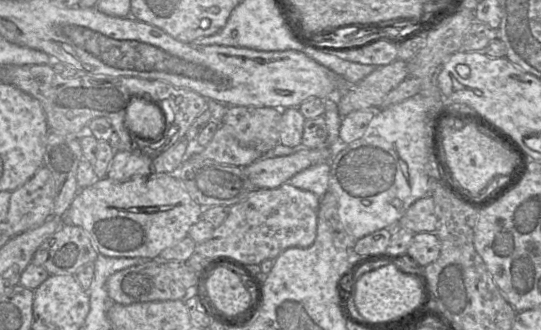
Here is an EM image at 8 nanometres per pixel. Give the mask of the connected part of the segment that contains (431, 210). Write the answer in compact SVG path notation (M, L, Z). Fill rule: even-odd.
M426 195L414 202L397 223L403 228L415 233L434 232L438 226L434 200Z

